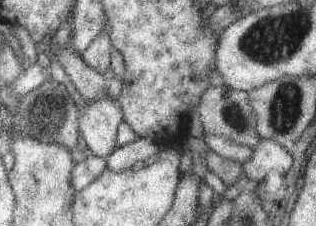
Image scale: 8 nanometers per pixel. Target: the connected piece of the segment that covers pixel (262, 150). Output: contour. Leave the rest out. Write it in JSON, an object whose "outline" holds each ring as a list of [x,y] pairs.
{"outline":[[[257,140],[255,146],[251,148],[251,156],[245,162],[241,162],[243,174],[257,184],[261,184],[267,172],[271,170],[285,176],[289,172],[289,166],[291,166],[291,154],[287,154],[283,146],[277,146],[271,140]]]}

